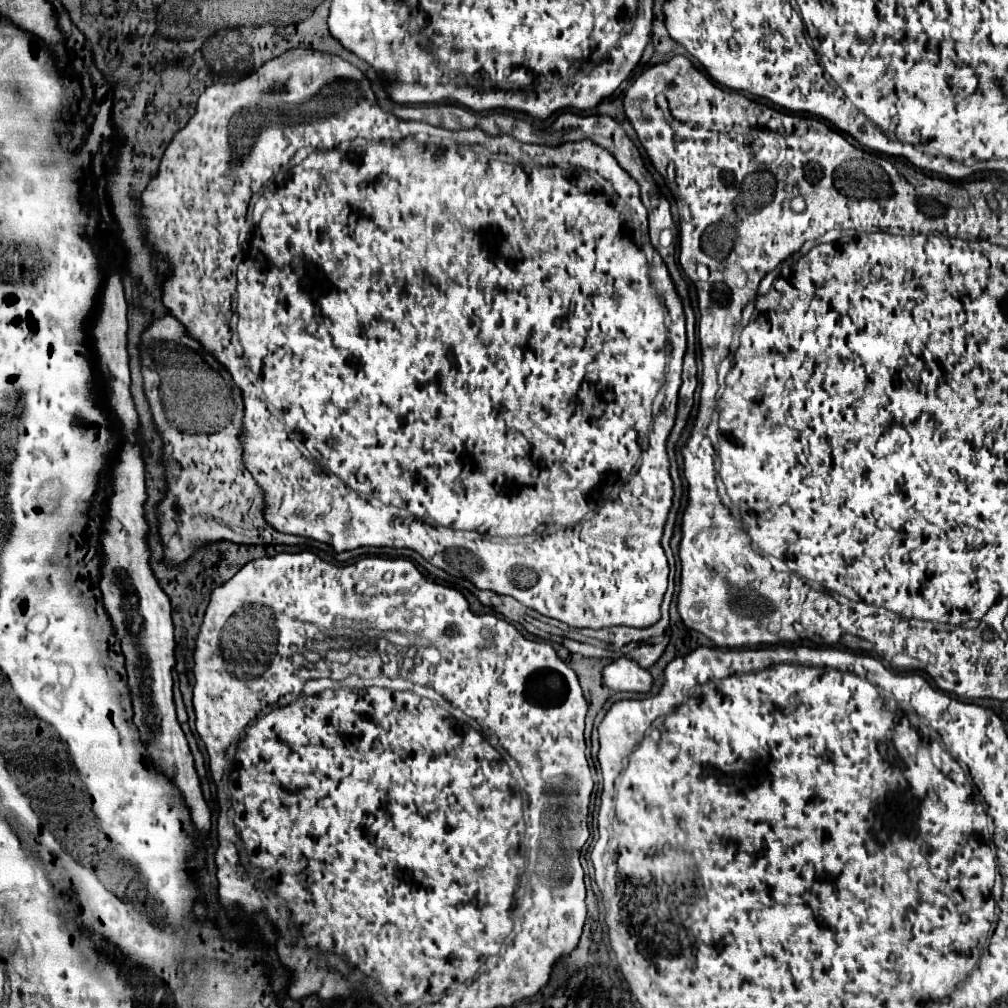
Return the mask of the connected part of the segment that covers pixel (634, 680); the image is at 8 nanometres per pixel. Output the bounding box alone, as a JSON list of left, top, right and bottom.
[604,658,654,694]

